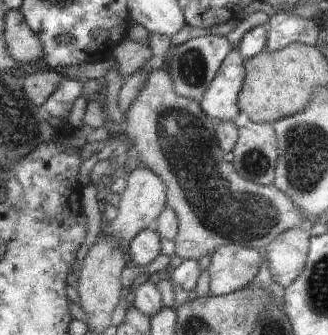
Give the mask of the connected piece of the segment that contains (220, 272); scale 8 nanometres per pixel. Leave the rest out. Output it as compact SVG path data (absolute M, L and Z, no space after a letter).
M239 244L218 247L211 254L210 291L215 296L227 295L249 286L259 273L262 258L255 248Z

